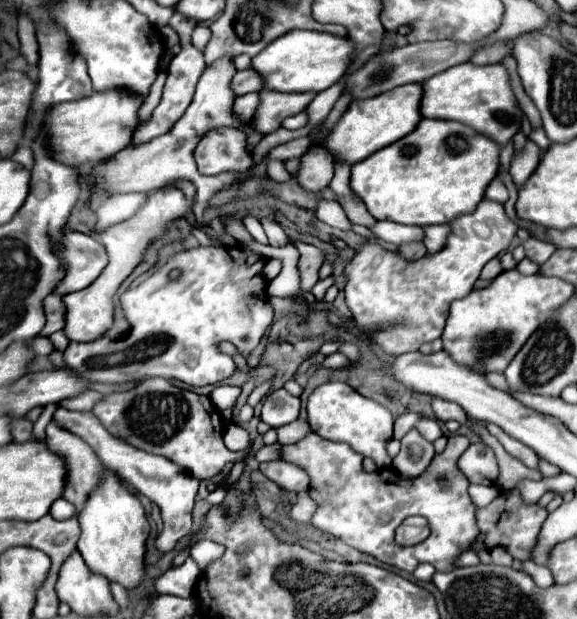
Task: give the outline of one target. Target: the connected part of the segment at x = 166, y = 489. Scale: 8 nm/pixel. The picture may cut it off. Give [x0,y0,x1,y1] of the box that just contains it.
[54,407,200,553]

